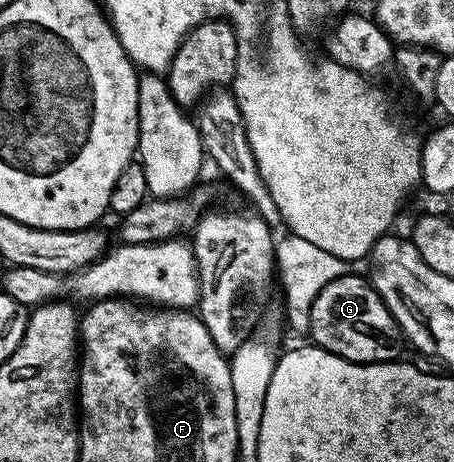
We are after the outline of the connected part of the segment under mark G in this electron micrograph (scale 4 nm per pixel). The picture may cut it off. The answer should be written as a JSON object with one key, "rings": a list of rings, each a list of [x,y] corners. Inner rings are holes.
{"rings":[[[356,272],[331,280],[311,304],[308,337],[348,362],[391,362],[402,357],[403,335],[387,304]]]}

